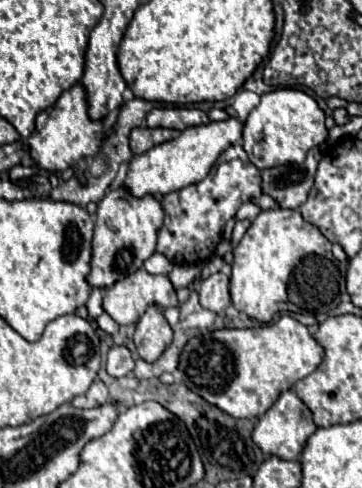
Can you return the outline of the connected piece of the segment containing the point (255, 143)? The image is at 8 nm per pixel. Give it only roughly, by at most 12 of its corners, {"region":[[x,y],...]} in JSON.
{"region":[[299,89],[261,95],[245,119],[253,165],[303,163],[327,139]]}

